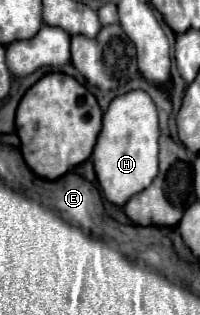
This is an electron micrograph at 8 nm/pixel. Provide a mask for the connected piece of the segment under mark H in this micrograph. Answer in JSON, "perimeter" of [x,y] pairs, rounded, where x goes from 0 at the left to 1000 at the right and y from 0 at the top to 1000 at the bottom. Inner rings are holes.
{"perimeter":[[[680,283],[560,314],[520,359],[510,416],[460,492],[490,581],[550,644],[620,651],[790,556],[790,435],[790,352],[730,289]]]}

